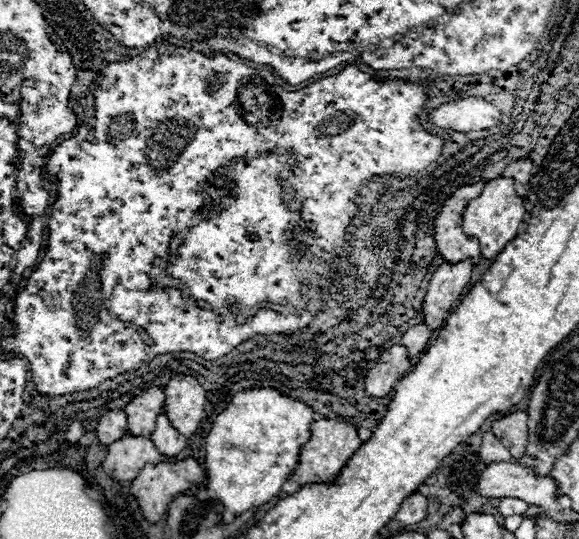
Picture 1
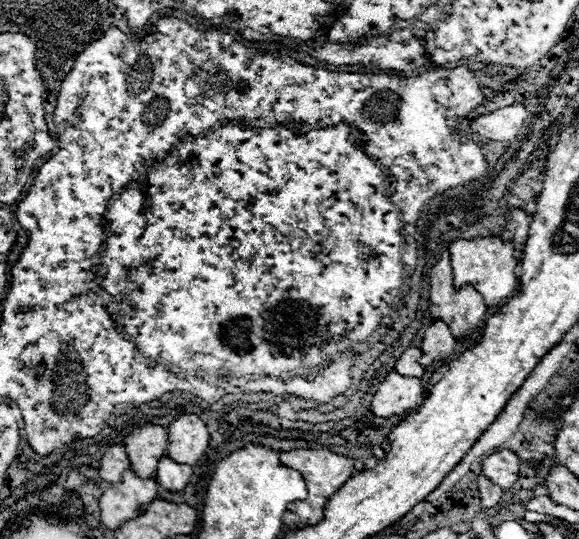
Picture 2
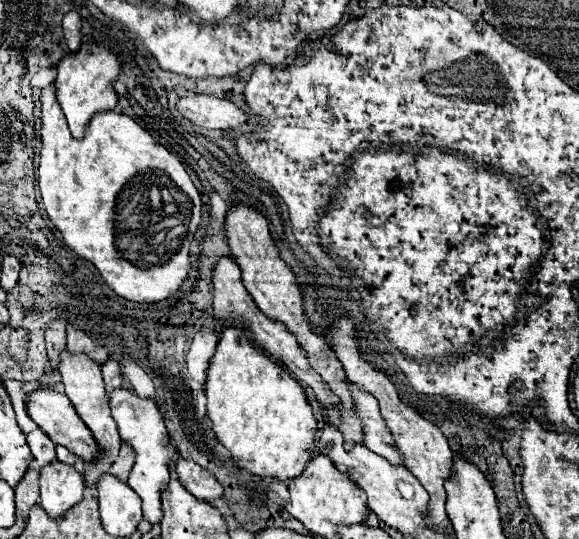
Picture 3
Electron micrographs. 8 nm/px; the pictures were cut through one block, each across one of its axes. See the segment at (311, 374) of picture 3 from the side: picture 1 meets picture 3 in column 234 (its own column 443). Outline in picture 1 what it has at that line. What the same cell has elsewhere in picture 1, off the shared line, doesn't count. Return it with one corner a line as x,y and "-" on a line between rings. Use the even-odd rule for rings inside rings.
464,260
458,264
442,264
430,278
428,292
424,296
422,312
424,324
430,330
442,328
448,312
452,310
454,302
462,298
462,292
472,276
472,262

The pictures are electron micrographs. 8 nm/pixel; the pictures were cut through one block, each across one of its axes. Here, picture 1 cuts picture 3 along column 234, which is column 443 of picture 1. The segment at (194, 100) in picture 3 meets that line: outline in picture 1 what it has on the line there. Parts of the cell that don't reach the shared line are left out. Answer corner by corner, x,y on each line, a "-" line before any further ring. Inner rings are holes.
462,98
436,108
430,114
430,122
456,132
470,132
498,126
500,116
500,110
482,98

